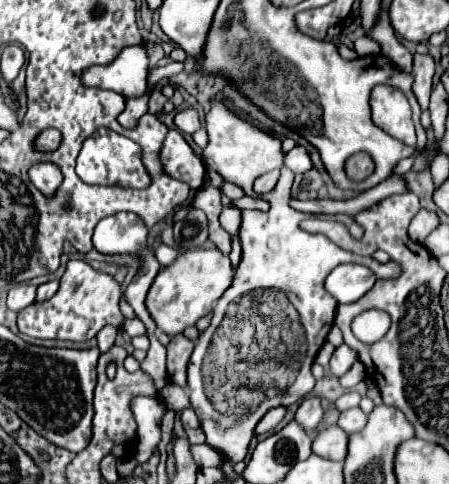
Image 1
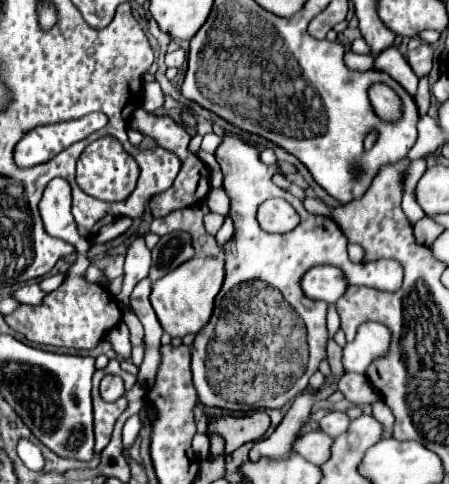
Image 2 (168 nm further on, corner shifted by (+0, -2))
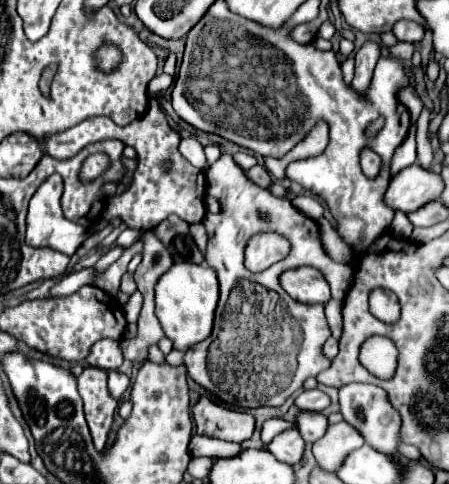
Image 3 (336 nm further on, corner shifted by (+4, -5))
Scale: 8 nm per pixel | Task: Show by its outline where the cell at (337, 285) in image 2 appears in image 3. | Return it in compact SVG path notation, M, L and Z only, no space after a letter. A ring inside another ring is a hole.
M312 267L288 269L280 275L282 289L298 303L326 303L330 299L330 287L322 273Z

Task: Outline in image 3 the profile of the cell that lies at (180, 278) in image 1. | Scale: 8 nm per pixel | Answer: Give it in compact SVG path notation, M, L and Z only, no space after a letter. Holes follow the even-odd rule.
M176 263L160 277L156 285L156 317L160 319L166 337L174 343L174 349L188 351L212 333L218 295L216 271L206 263Z

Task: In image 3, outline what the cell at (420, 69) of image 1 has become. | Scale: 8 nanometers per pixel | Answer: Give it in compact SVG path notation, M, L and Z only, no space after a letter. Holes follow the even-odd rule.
M398 41L396 45L388 47L390 55L396 57L396 59L410 59L412 53L414 53L414 49L416 49L416 47L414 47L412 43L406 43L406 41Z

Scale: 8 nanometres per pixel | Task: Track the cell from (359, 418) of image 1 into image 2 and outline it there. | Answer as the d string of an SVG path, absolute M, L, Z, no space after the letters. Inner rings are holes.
M330 412L320 420L322 432L326 432L332 438L338 438L340 434L344 434L348 426L350 426L350 418L346 416L346 412Z

